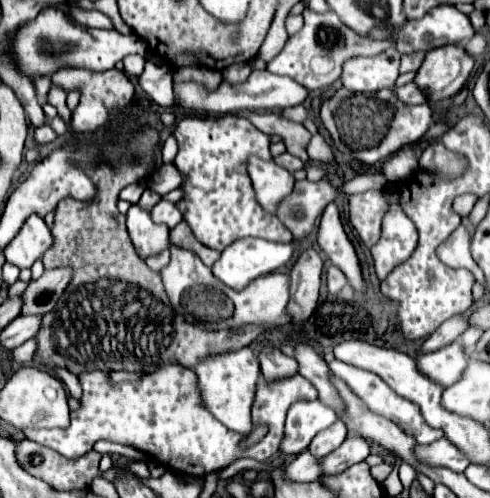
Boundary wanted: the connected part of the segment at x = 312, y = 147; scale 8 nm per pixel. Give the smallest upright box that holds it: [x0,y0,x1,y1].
[306,134,332,162]

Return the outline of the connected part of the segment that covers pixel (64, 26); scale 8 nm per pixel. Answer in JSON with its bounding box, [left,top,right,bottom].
[12,8,149,78]

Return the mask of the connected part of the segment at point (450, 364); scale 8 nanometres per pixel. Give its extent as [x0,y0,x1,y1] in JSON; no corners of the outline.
[416,340,470,388]

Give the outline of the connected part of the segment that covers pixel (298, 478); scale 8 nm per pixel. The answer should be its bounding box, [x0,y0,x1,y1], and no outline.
[286,450,322,482]

